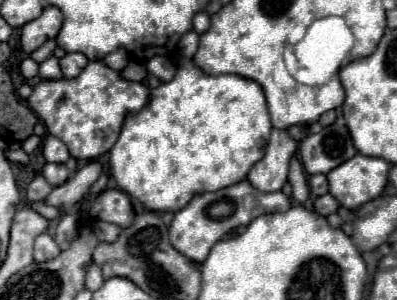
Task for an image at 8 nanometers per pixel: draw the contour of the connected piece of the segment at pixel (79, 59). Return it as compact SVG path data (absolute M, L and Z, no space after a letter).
M80 52L66 54L60 60L60 68L62 68L62 72L64 72L66 78L76 78L86 68L86 64L88 64L88 58L84 54L80 54Z

